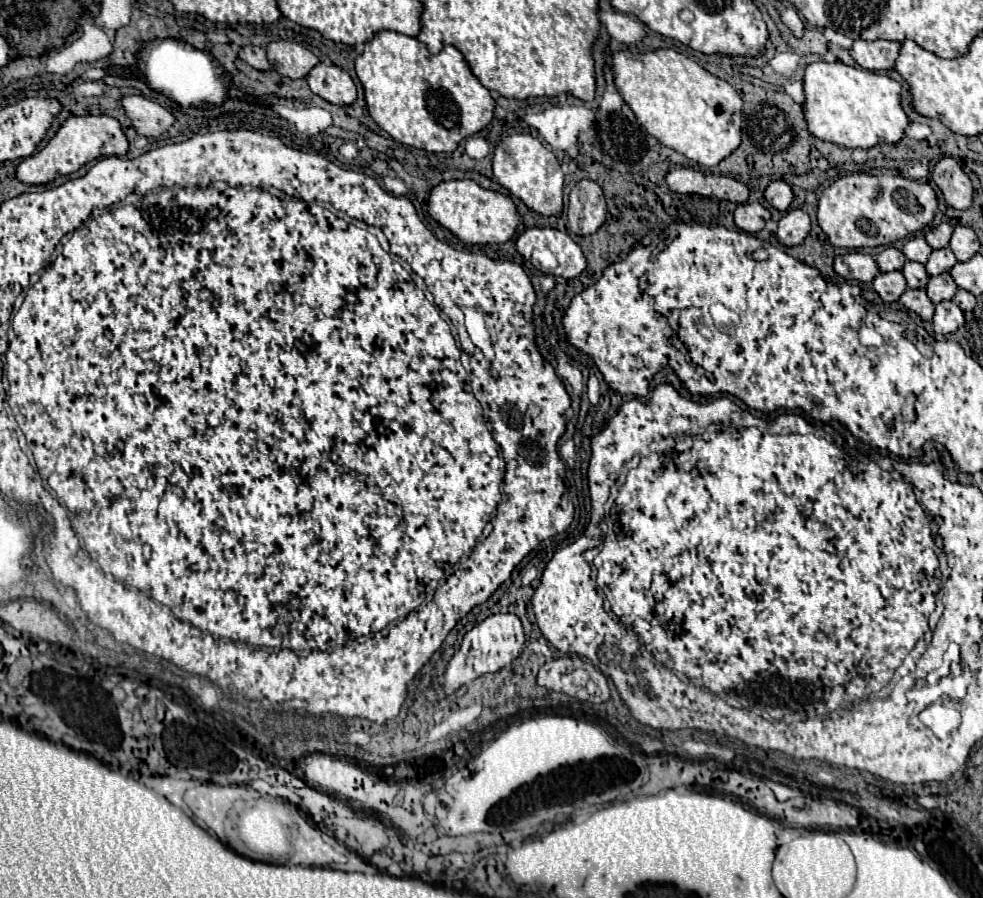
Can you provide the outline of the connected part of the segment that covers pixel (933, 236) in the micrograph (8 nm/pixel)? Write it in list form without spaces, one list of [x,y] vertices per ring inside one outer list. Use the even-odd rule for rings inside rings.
[[[940,223],[932,229],[926,231],[926,241],[932,249],[942,249],[942,247],[948,247],[948,241],[952,237],[952,231],[954,227],[950,223]]]

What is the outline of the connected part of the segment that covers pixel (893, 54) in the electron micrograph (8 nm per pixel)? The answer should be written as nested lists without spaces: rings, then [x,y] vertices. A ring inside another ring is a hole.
[[[854,41],[850,55],[852,59],[870,71],[882,71],[882,69],[892,69],[894,61],[898,57],[900,43],[898,41]]]

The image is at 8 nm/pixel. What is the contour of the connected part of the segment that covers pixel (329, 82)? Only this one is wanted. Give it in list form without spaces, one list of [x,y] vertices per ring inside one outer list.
[[[318,63],[306,79],[312,93],[334,105],[350,105],[356,99],[356,85],[342,67]]]

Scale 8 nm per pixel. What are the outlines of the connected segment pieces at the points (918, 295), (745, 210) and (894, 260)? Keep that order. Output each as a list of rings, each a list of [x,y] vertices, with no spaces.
[[[906,289],[900,297],[900,303],[906,309],[918,313],[924,321],[932,319],[932,315],[934,315],[934,305],[932,305],[930,297],[926,295],[926,289]]]
[[[742,203],[734,211],[736,227],[746,233],[756,233],[764,229],[768,219],[770,219],[770,211],[760,203]]]
[[[886,247],[882,253],[878,253],[876,257],[876,263],[880,267],[880,271],[896,271],[896,269],[902,269],[904,267],[904,253],[896,247]]]

